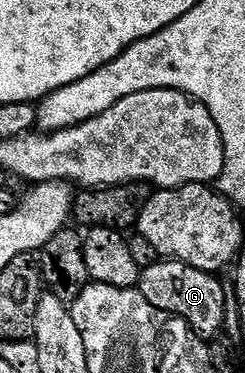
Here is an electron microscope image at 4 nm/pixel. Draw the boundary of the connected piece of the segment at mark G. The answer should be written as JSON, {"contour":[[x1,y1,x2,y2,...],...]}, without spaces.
{"contour":[[160,259,153,266,142,269,139,291,151,307,167,311,172,317,183,319,202,339,212,339,225,328,225,299,227,290,221,286,220,276,199,271,182,261]]}

